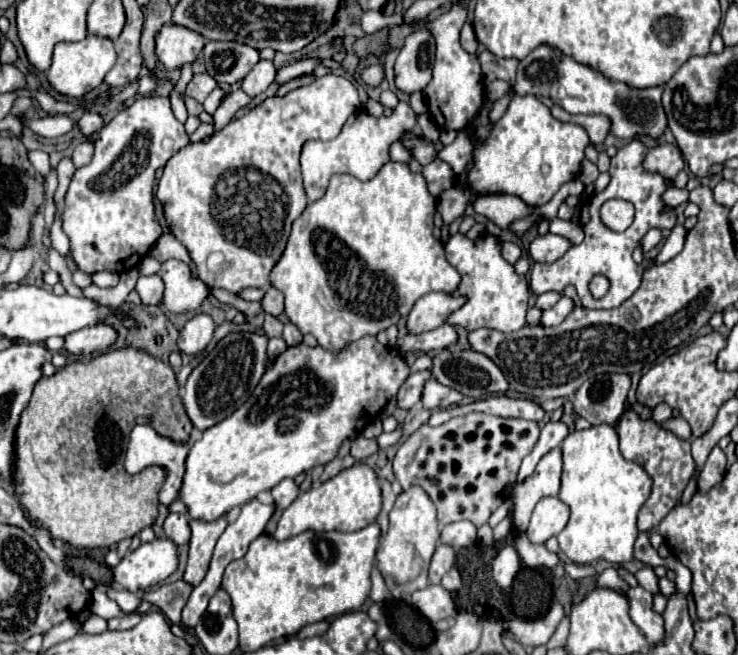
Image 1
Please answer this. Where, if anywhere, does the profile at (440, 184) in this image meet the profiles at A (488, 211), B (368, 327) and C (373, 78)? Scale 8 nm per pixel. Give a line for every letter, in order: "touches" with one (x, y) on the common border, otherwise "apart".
A: apart
B: touches (427, 186)
C: apart

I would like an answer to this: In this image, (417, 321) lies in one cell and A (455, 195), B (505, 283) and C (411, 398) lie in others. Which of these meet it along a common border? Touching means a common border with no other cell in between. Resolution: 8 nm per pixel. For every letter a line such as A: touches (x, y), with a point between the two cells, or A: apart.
A: apart
B: touches (461, 306)
C: apart

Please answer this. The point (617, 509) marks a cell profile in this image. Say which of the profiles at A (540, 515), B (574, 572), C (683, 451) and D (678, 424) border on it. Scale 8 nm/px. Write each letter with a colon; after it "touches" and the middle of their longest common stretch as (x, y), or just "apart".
A: touches (568, 514)
B: touches (580, 564)
C: touches (645, 473)
D: apart

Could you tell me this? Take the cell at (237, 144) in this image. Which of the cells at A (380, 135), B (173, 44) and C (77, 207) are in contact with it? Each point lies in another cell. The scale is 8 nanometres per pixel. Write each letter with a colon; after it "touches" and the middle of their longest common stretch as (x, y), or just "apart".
A: touches (322, 140)
B: apart
C: touches (175, 154)

